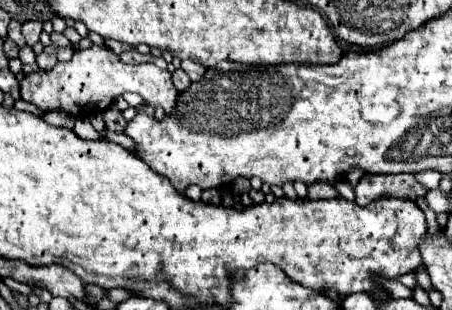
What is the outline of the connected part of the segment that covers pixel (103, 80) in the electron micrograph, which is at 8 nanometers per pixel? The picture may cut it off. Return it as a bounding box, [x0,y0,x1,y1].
[21,44,179,118]

